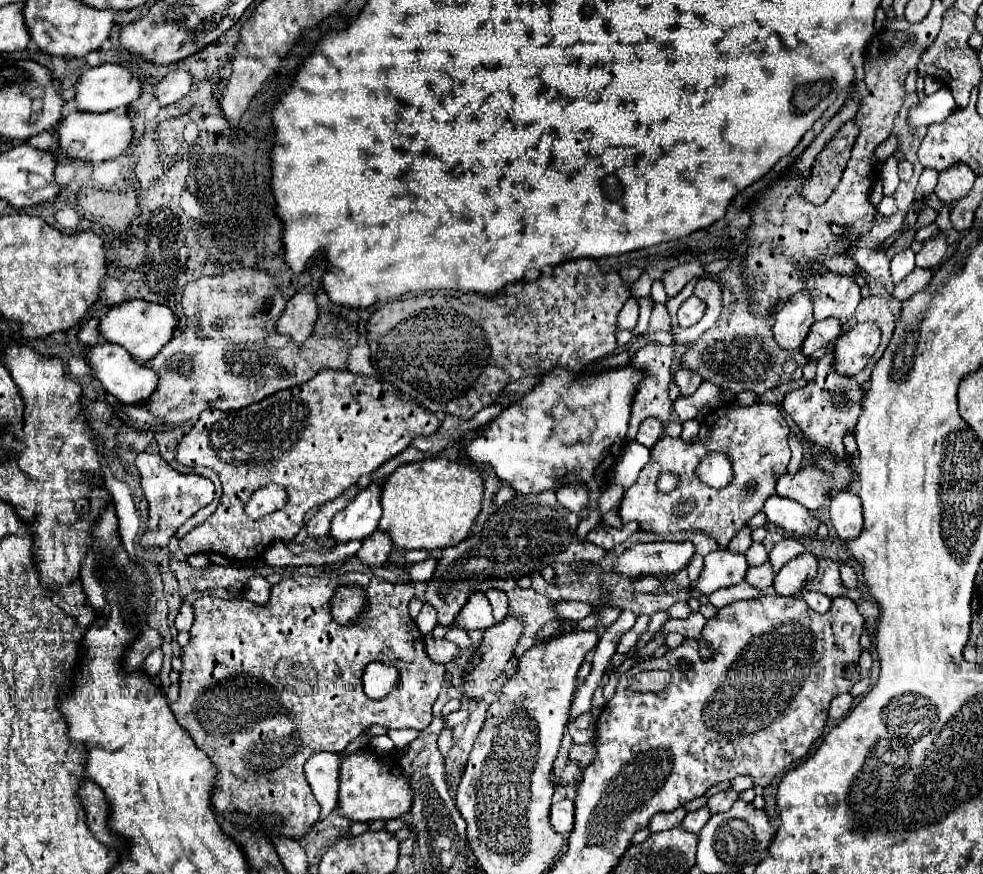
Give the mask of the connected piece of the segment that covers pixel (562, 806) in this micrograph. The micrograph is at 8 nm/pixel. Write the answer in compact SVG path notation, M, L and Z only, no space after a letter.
M563 799L551 805L551 825L557 833L569 833L573 829L573 801Z

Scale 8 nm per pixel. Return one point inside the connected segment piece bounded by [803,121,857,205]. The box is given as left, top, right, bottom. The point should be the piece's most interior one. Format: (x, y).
(826, 172)

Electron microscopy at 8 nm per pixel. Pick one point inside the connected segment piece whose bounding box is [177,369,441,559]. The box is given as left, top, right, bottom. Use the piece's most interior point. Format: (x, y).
(316, 440)

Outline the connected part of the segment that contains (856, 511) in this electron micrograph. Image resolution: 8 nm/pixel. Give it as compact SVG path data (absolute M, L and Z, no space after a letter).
M837 493L831 499L831 523L839 539L855 539L863 529L863 511L857 493Z

